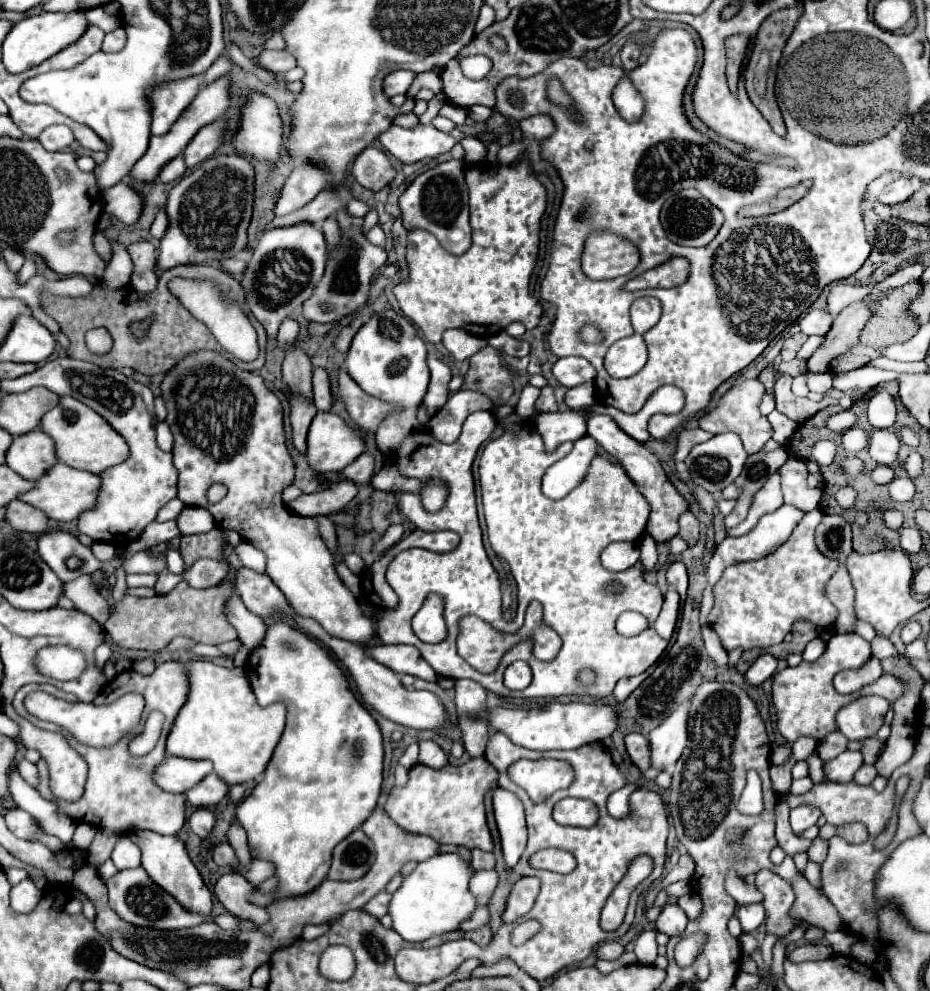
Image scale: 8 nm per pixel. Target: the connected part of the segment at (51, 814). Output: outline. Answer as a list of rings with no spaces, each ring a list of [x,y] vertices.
[[[14,771],[10,775],[10,793],[14,803],[28,811],[34,819],[38,819],[42,823],[42,827],[46,829],[46,833],[56,835],[62,843],[70,843],[74,829],[76,829],[76,821],[70,819],[68,815],[64,815],[62,811],[58,811],[58,805],[54,801],[46,801],[36,789],[32,789],[18,771]]]

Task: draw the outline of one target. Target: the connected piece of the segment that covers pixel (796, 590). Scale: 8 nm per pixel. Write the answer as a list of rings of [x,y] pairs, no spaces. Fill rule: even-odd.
[[[820,509],[810,511],[810,515],[806,515],[794,529],[790,541],[774,555],[726,569],[714,587],[716,603],[710,615],[712,629],[718,633],[726,651],[734,647],[754,649],[778,645],[796,621],[808,621],[820,629],[834,625],[838,611],[830,599],[822,595],[822,587],[836,573],[838,561],[824,557],[814,543],[814,531],[823,517]]]

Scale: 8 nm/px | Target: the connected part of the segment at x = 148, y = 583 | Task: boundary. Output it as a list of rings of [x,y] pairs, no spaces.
[[[126,575],[128,587],[154,587],[158,575]]]

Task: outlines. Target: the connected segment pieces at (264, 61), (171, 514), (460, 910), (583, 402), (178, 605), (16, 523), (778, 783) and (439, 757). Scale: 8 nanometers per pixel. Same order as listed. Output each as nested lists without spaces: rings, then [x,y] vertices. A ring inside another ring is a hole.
[[[262,51],[262,55],[258,55],[258,65],[270,73],[280,75],[294,69],[296,61],[286,51]]]
[[[172,499],[172,501],[168,501],[168,503],[158,511],[156,521],[162,523],[162,521],[168,521],[168,519],[176,519],[184,507],[186,507],[186,505],[184,505],[180,499]]]
[[[458,853],[434,855],[404,877],[400,889],[392,895],[390,915],[394,919],[394,929],[400,937],[410,943],[422,943],[434,935],[450,933],[460,929],[460,923],[468,921],[476,911],[476,897],[470,893],[468,883],[474,869]]]
[[[586,382],[568,390],[564,398],[565,404],[571,409],[586,409],[594,405],[595,401],[595,384]]]
[[[232,579],[226,581],[226,585],[216,585],[214,589],[190,589],[186,581],[180,581],[166,595],[154,595],[150,599],[126,595],[112,607],[104,631],[110,633],[118,647],[144,649],[152,653],[162,651],[174,637],[188,637],[196,643],[208,645],[232,641],[238,639],[236,629],[226,621],[222,613],[222,605],[226,603],[226,597],[230,597],[230,589],[234,589]]]
[[[12,501],[8,505],[6,521],[16,531],[26,531],[26,533],[44,533],[48,529],[48,515],[24,501]]]
[[[790,757],[786,765],[778,767],[778,765],[772,765],[770,767],[770,779],[772,779],[772,789],[776,793],[784,793],[790,789],[790,783],[792,783],[792,777],[790,777],[790,767],[794,765],[794,759]]]
[[[432,740],[420,741],[420,757],[418,757],[418,761],[432,767],[432,769],[442,769],[442,767],[446,767],[450,763],[448,755]]]

